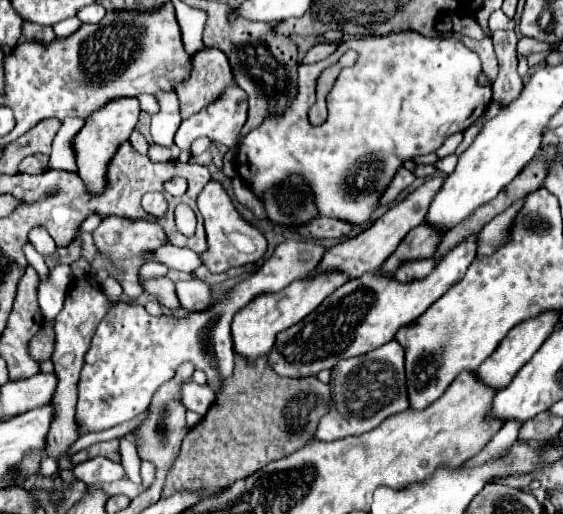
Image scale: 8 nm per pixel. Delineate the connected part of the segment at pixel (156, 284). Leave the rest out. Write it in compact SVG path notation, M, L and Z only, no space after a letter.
M151 277L151 279L143 279L141 281L141 287L151 293L153 297L157 297L157 301L165 307L171 307L171 309L177 309L179 307L179 301L175 297L175 287L173 287L173 281L169 277Z

